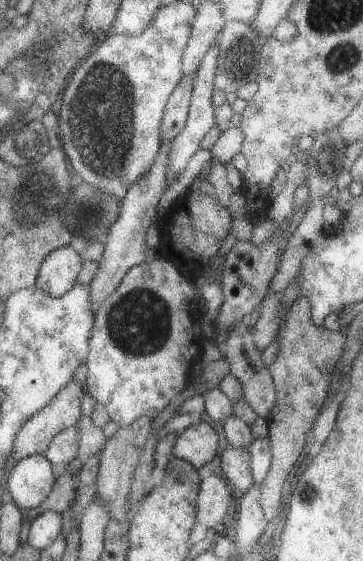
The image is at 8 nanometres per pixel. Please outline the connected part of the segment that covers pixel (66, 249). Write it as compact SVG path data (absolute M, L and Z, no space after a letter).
M62 246L50 252L38 268L36 286L48 296L56 298L66 294L74 284L78 284L82 260L70 246Z

